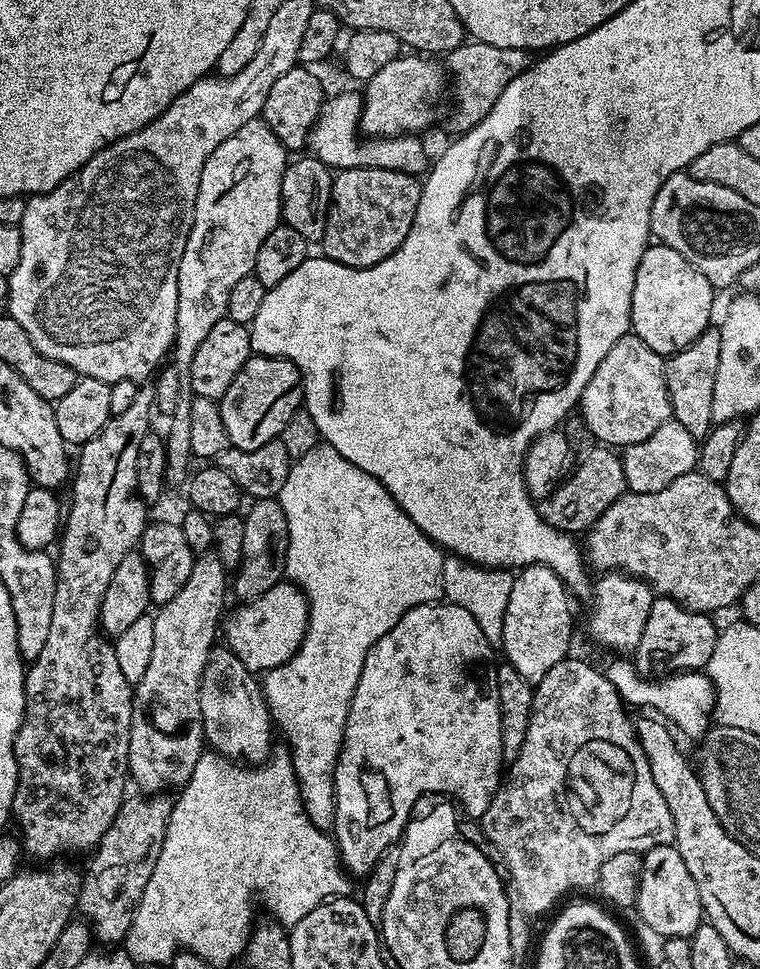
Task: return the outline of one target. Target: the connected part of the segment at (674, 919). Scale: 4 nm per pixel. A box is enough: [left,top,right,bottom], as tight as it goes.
[635,843,705,938]

